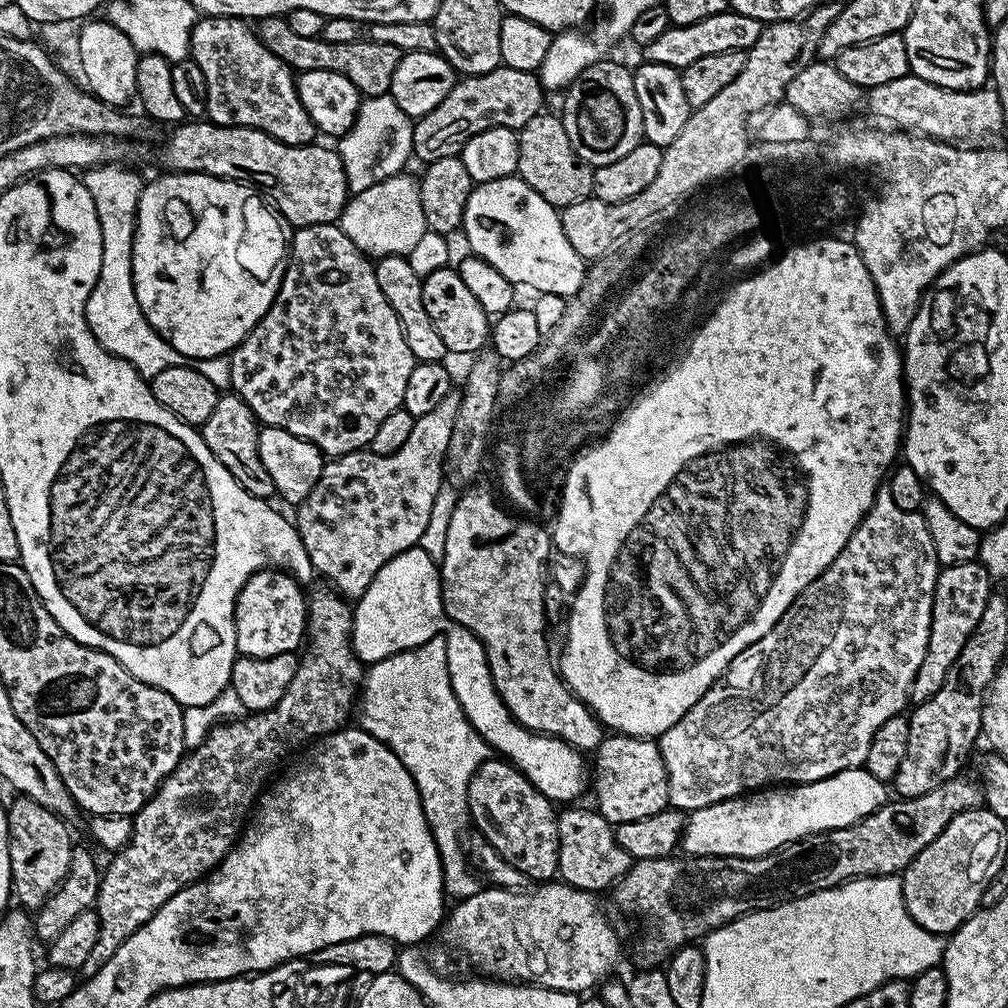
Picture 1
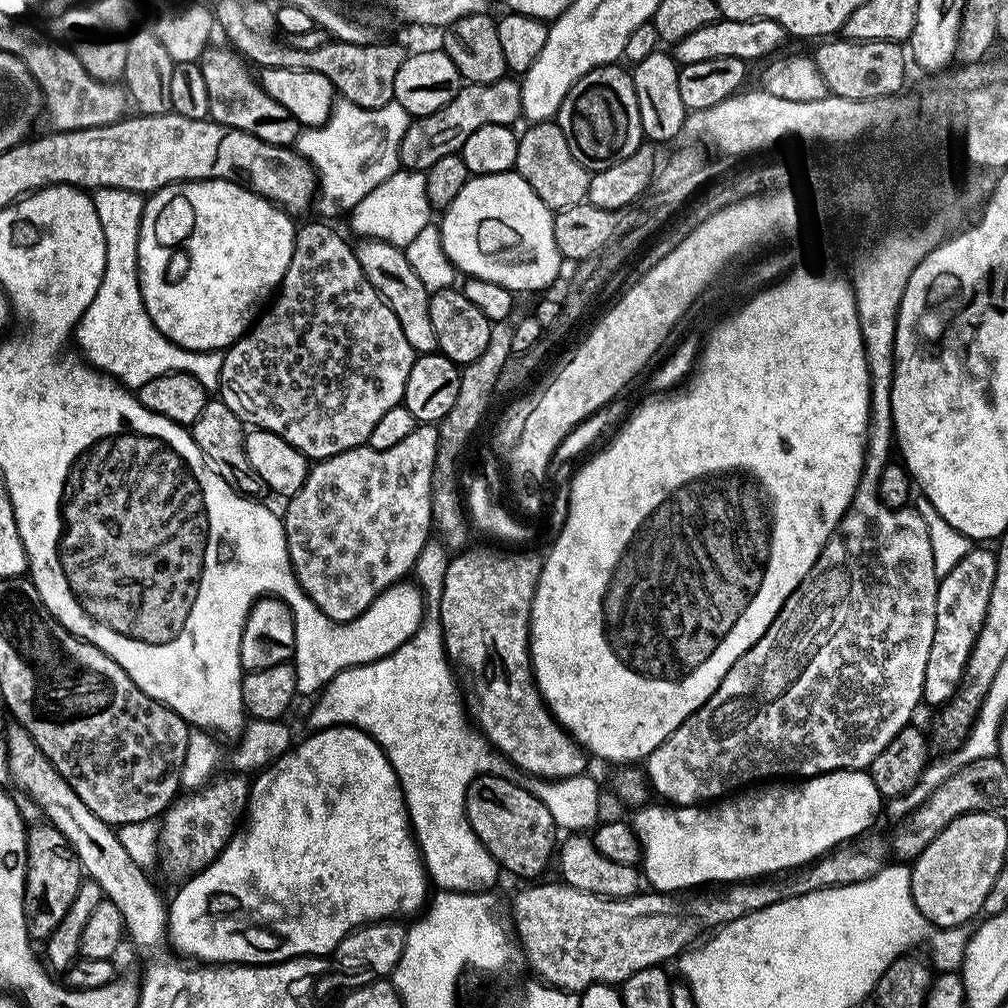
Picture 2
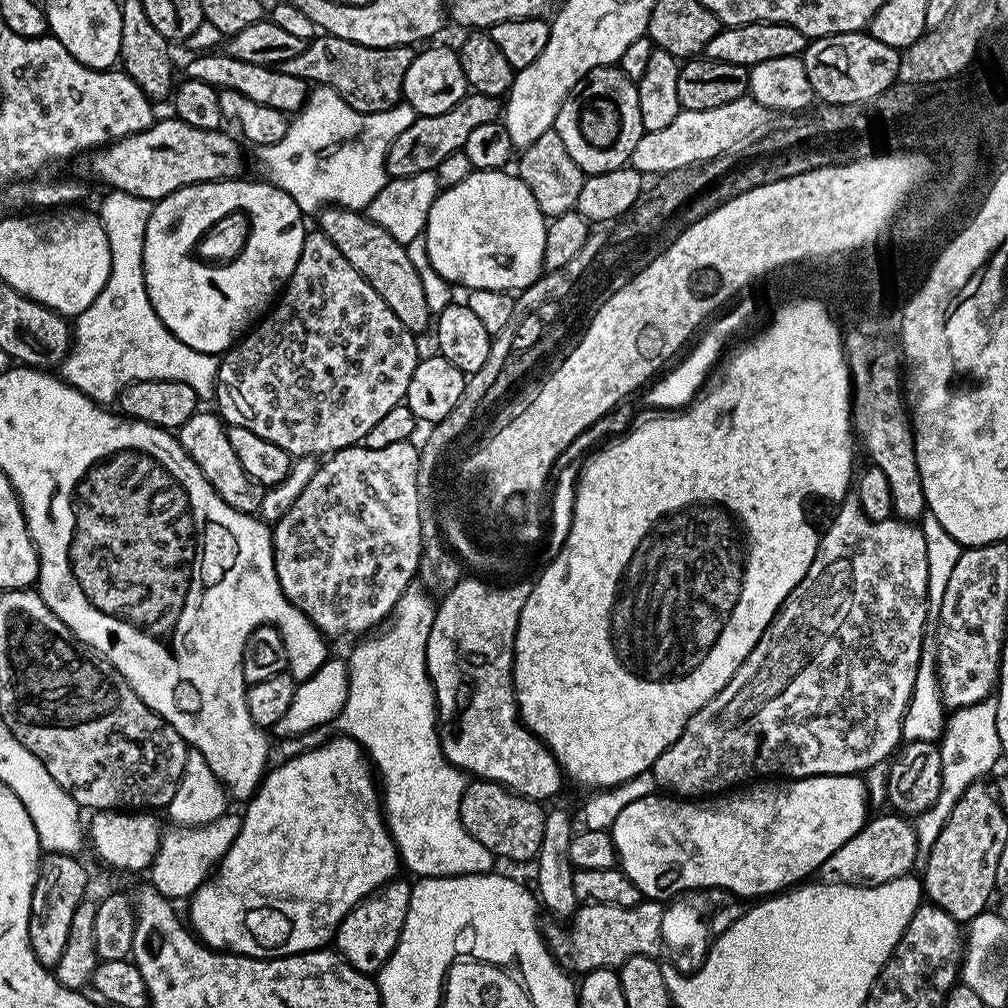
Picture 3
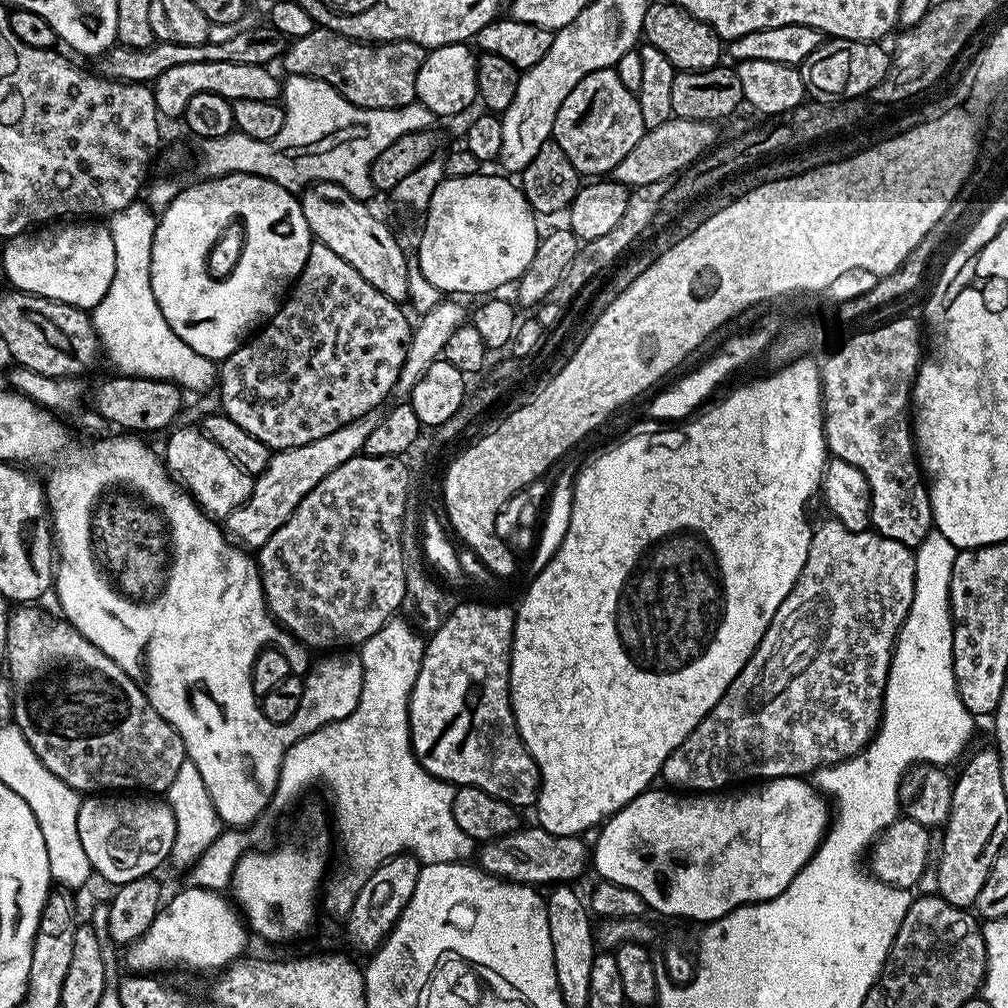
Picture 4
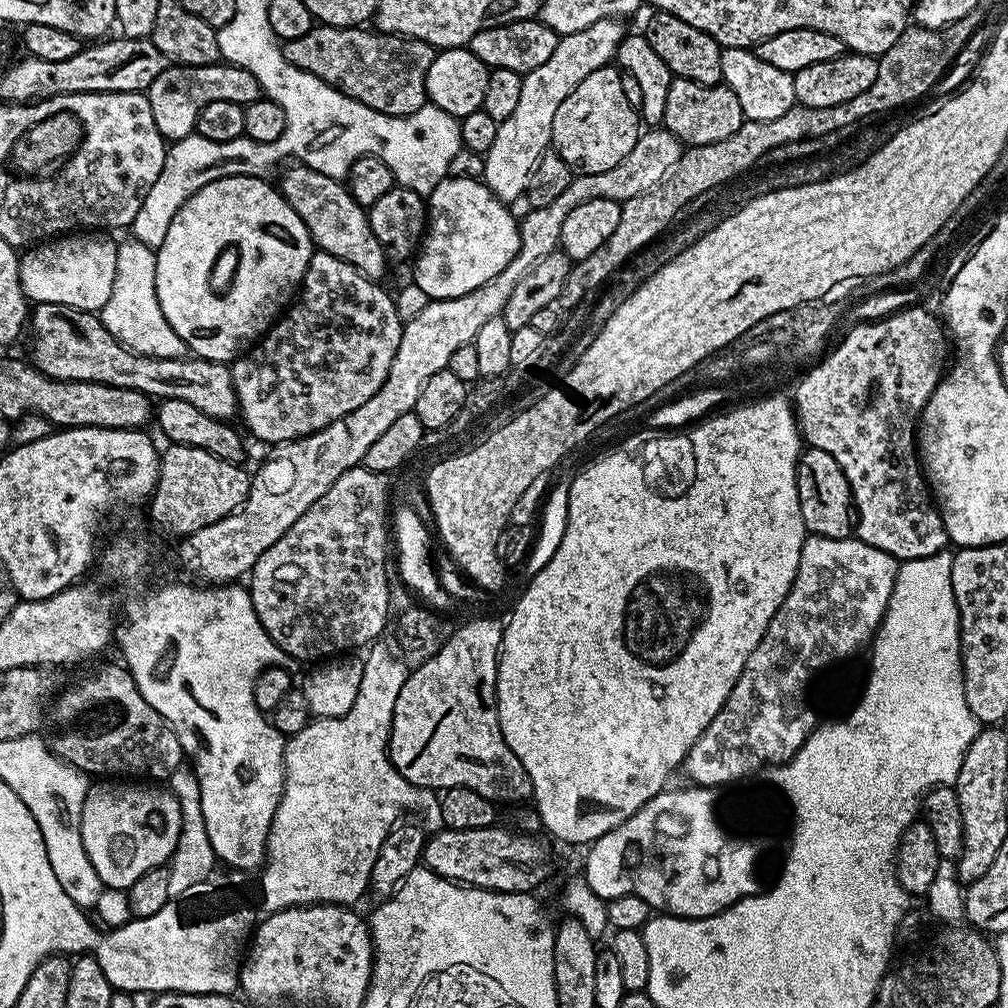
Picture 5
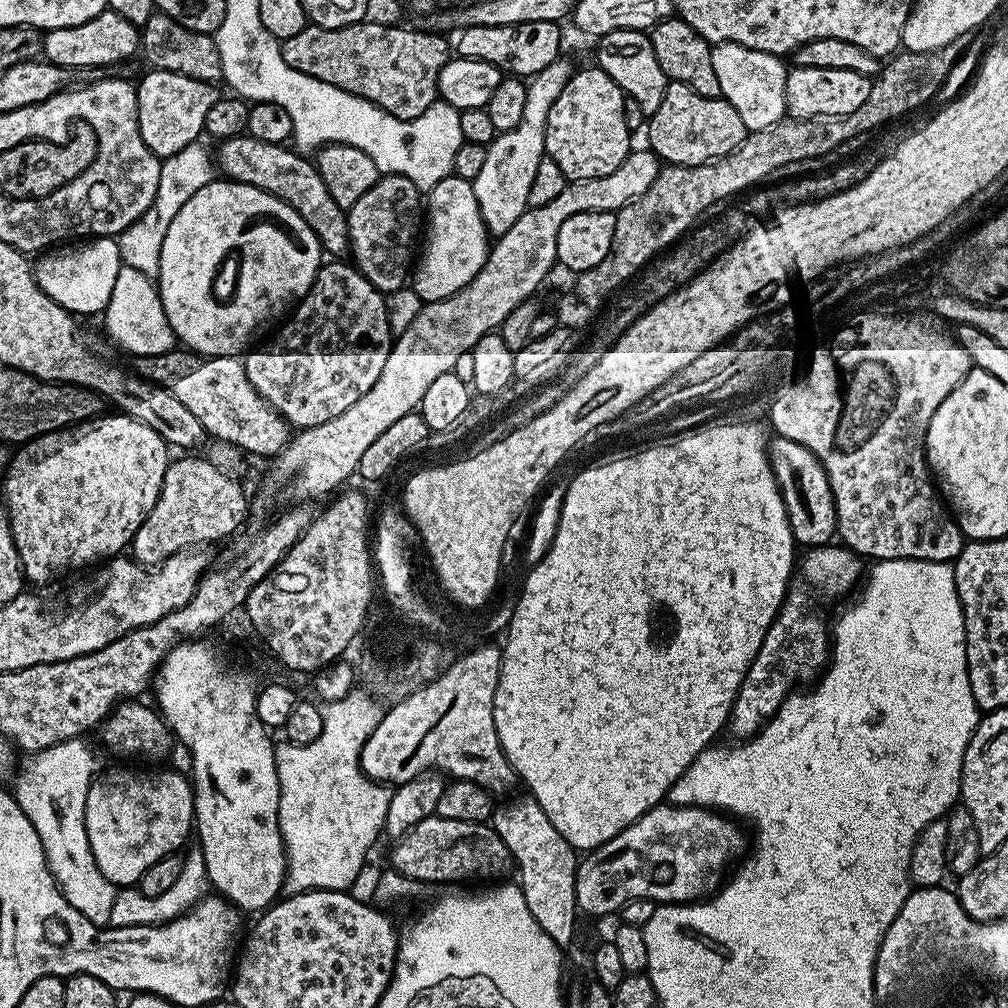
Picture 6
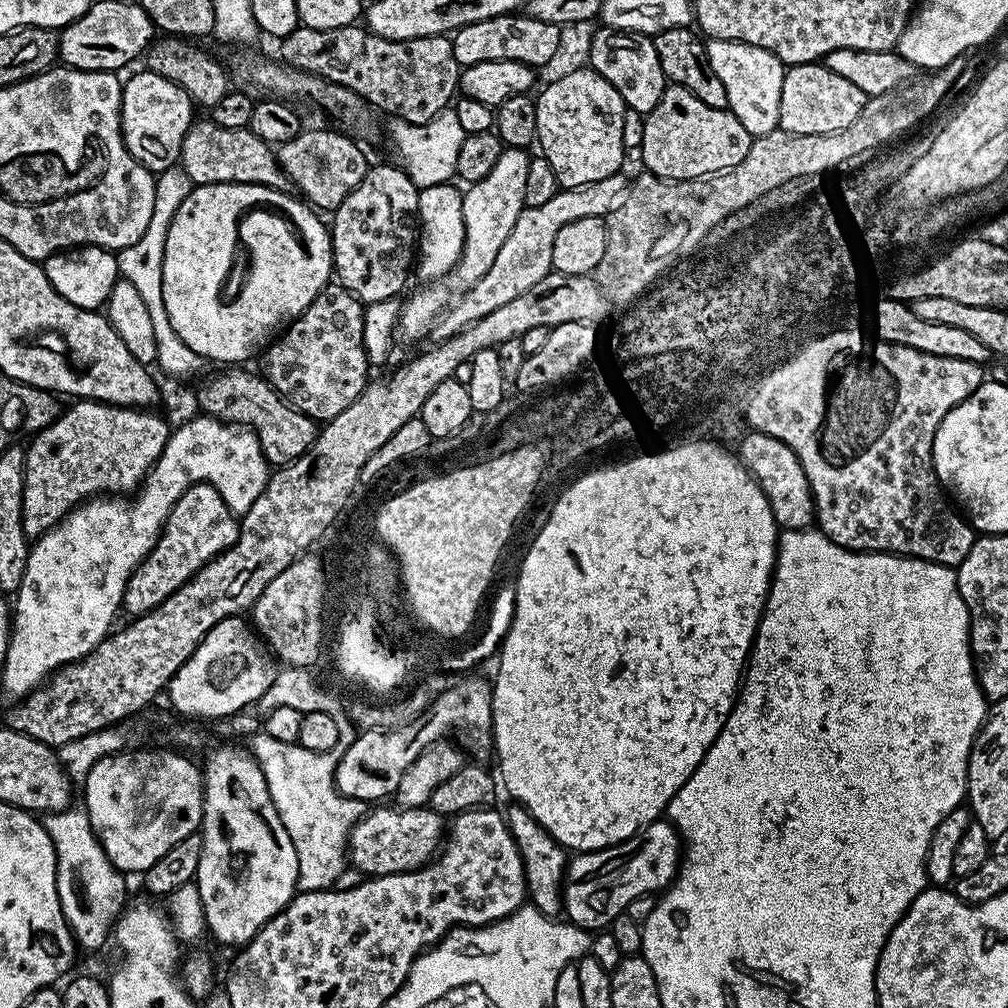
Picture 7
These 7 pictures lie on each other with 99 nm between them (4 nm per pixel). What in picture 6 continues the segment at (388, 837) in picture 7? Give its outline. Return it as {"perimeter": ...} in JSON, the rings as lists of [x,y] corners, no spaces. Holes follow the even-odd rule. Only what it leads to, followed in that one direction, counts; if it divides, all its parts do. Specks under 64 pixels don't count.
{"perimeter":[[[431,816],[414,830],[405,832],[392,848],[391,867],[413,882],[448,884],[451,880],[476,880],[479,876],[500,876],[514,861],[506,843],[488,824],[454,822],[454,818]]]}

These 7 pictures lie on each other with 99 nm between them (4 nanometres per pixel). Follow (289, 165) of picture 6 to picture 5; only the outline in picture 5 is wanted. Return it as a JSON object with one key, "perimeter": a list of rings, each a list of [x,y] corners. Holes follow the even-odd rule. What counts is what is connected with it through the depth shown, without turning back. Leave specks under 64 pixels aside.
{"perimeter":[[[293,163],[288,167],[280,176],[278,191],[294,214],[302,218],[313,245],[319,251],[334,254],[334,258],[342,258],[342,262],[350,262],[366,279],[383,281],[390,267],[388,255],[382,250],[378,238],[374,238],[367,211],[353,198],[347,183],[318,174],[318,170],[310,170],[304,164]]]}

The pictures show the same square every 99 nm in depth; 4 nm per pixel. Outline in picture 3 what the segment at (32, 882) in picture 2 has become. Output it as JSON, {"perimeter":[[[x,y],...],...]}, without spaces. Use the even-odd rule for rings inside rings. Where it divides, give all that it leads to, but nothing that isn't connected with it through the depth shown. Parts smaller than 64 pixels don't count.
{"perimeter":[[[49,852],[40,861],[26,935],[30,938],[34,958],[49,970],[55,969],[58,958],[62,958],[74,910],[78,910],[78,906],[86,898],[87,892],[84,891],[88,888],[88,872],[78,861],[76,856],[64,856],[60,852]]]}

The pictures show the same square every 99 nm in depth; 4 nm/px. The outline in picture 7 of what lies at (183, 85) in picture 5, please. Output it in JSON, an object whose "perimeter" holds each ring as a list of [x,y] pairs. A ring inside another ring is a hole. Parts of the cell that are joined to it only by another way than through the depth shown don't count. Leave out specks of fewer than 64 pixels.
{"perimeter":[[[147,70],[134,73],[122,84],[120,133],[124,135],[126,150],[154,174],[177,167],[180,147],[194,122],[192,111],[194,105],[190,94],[186,94],[182,86],[170,82],[170,78]]]}

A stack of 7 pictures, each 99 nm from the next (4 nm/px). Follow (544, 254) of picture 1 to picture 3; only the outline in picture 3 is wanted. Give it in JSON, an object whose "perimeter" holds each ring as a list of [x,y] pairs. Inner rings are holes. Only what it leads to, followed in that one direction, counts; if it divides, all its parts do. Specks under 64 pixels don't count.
{"perimeter":[[[496,169],[494,171],[474,170],[470,175],[458,183],[457,186],[445,188],[439,191],[436,195],[435,202],[430,208],[430,214],[427,218],[427,226],[424,235],[427,242],[427,254],[429,262],[434,268],[435,272],[439,274],[445,281],[458,286],[466,286],[465,289],[490,289],[495,292],[517,292],[528,285],[532,285],[537,278],[543,273],[544,254],[546,244],[546,228],[547,217],[538,206],[534,199],[534,194],[529,190],[524,182],[520,180],[517,175],[509,175],[510,172],[506,170]]]}

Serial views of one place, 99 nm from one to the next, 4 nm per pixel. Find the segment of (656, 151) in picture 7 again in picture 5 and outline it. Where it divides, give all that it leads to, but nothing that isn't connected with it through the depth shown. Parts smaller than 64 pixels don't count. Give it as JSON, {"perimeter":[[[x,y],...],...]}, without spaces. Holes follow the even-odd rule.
{"perimeter":[[[674,78],[670,82],[670,94],[666,94],[666,110],[662,121],[663,127],[674,134],[681,145],[697,148],[730,138],[744,125],[744,111],[738,103],[734,90],[721,82],[714,86],[702,86],[698,82]]]}

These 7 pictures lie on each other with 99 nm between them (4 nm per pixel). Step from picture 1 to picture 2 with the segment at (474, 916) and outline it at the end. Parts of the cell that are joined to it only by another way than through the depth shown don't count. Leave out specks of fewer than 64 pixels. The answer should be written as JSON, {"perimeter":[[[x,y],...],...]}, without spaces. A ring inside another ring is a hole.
{"perimeter":[[[865,834],[865,835],[857,838],[857,839],[855,839],[855,840],[853,840],[853,841],[851,841],[843,846],[837,847],[835,850],[821,856],[819,860],[814,860],[814,861],[812,861],[811,864],[809,864],[803,868],[795,869],[795,871],[793,871],[791,873],[791,875],[789,875],[787,877],[787,879],[789,878],[788,888],[784,884],[772,884],[772,883],[776,883],[776,882],[748,882],[745,884],[737,885],[736,887],[728,886],[728,887],[725,887],[728,889],[726,889],[725,892],[722,893],[720,897],[716,897],[716,896],[700,896],[700,897],[698,897],[697,900],[693,902],[692,909],[689,910],[688,916],[683,916],[683,914],[680,913],[680,908],[678,905],[675,904],[674,901],[671,900],[671,899],[673,899],[673,897],[671,895],[668,895],[668,894],[665,894],[662,892],[658,892],[655,890],[644,890],[635,896],[628,896],[624,900],[607,900],[607,898],[604,896],[595,896],[594,894],[586,894],[582,890],[578,890],[577,888],[572,888],[572,887],[570,887],[569,884],[566,884],[563,882],[555,882],[556,884],[536,884],[536,883],[540,883],[540,882],[532,882],[532,883],[529,883],[529,884],[532,884],[529,886],[529,888],[522,889],[521,892],[518,893],[517,896],[513,898],[513,900],[512,900],[512,920],[510,919],[510,924],[511,924],[511,927],[514,929],[514,936],[515,936],[515,939],[518,941],[518,948],[519,948],[519,951],[522,953],[523,959],[526,961],[526,964],[527,964],[526,959],[528,959],[529,966],[532,967],[533,970],[536,971],[538,975],[540,975],[537,977],[539,977],[539,979],[541,981],[543,981],[543,983],[545,983],[551,987],[554,987],[554,988],[563,988],[565,992],[574,992],[577,994],[583,992],[584,989],[588,988],[592,984],[614,984],[614,985],[620,986],[620,985],[623,985],[624,980],[626,978],[630,978],[630,974],[638,974],[638,970],[646,970],[647,968],[658,968],[658,967],[667,965],[667,963],[666,963],[667,960],[673,959],[672,961],[675,961],[677,959],[677,957],[679,957],[681,955],[681,953],[683,953],[685,951],[685,949],[687,949],[689,947],[689,945],[691,945],[693,943],[693,941],[691,942],[691,940],[694,939],[695,936],[699,934],[699,932],[705,931],[704,933],[707,933],[709,930],[719,929],[721,926],[729,924],[730,922],[734,922],[735,920],[737,920],[738,918],[742,918],[746,914],[750,914],[751,912],[757,912],[758,909],[760,909],[760,908],[765,908],[765,906],[767,904],[772,903],[772,901],[774,901],[774,900],[786,900],[786,899],[788,899],[789,896],[801,896],[802,894],[810,894],[811,892],[817,892],[818,890],[822,890],[823,888],[837,888],[838,886],[850,886],[851,884],[857,884],[858,882],[866,882],[870,878],[874,878],[875,876],[881,875],[881,873],[883,873],[885,871],[884,863],[886,863],[887,860],[890,860],[890,844],[889,844],[889,841],[887,839],[885,839],[885,837],[883,840],[883,838],[880,836],[872,836],[872,835],[873,834]]]}

